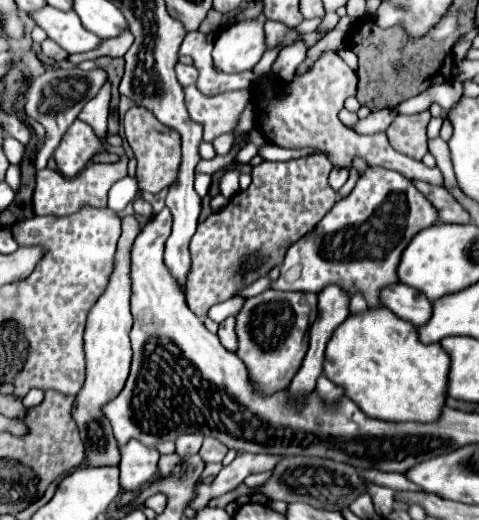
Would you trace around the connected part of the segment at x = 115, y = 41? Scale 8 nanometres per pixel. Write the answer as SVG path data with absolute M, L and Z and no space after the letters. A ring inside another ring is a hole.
M124 32L122 36L118 38L110 38L110 40L102 40L104 44L98 48L98 50L92 50L92 52L84 52L84 54L72 54L68 60L72 64L80 64L84 60L96 60L100 56L112 56L112 58L122 58L128 48L132 46L132 34L130 32Z

